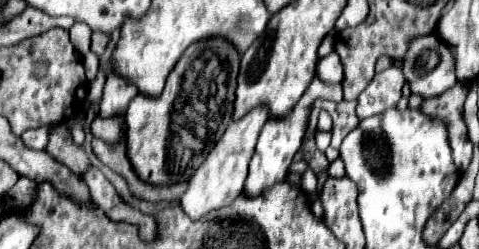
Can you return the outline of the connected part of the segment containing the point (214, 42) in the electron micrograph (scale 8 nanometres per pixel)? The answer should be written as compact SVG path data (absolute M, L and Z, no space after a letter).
M215 37L215 39L193 43L183 53L175 69L169 73L167 85L159 97L137 95L129 103L125 111L127 157L133 165L133 171L143 183L149 183L153 187L173 187L177 183L187 183L191 179L191 175L197 171L197 167L207 157L209 149L215 147L215 143L221 139L223 131L231 123L239 61L241 61L239 53L225 39Z

